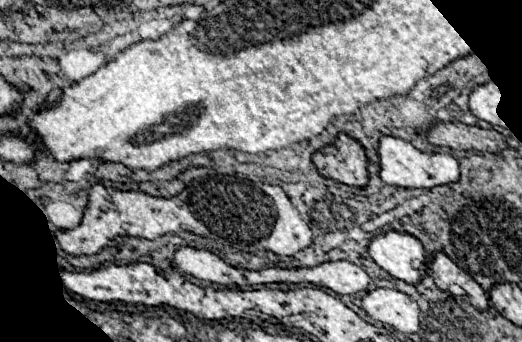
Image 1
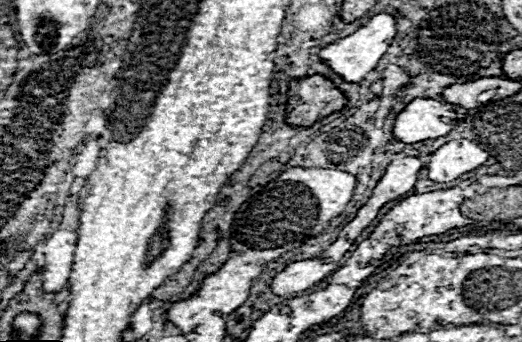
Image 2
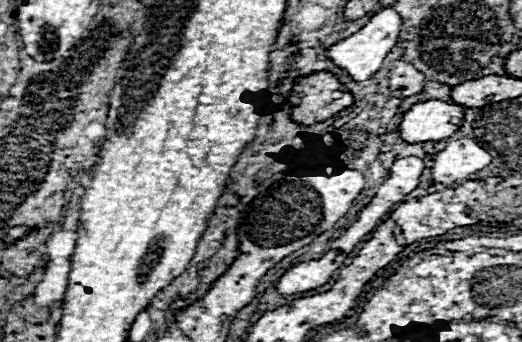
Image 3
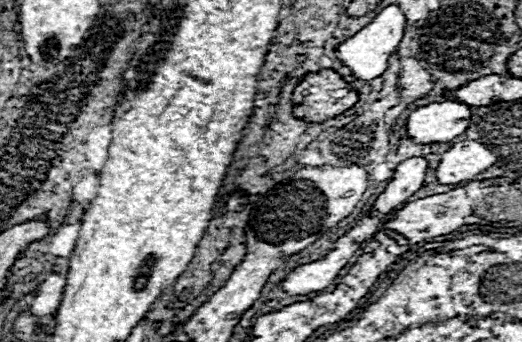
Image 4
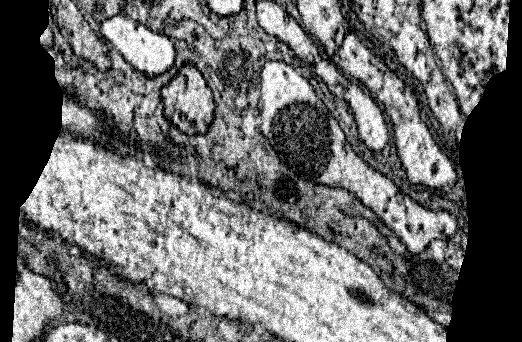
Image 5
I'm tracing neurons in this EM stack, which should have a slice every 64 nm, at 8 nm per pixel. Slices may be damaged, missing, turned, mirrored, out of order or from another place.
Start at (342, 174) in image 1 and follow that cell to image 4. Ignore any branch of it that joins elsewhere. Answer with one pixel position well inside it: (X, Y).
(313, 101)

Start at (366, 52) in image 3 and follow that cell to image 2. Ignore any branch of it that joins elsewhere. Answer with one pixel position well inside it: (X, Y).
(352, 58)

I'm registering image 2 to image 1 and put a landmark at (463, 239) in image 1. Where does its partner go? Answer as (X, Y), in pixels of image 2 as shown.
(443, 60)

